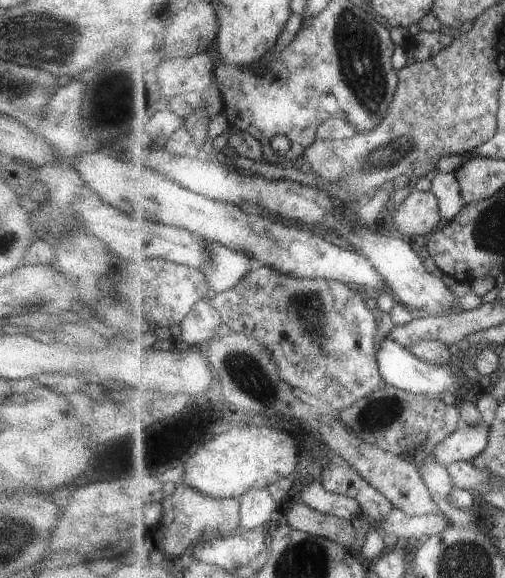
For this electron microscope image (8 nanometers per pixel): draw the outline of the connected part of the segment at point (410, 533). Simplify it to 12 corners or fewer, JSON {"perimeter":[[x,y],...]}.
{"perimeter":[[395,507],[379,522],[398,539],[432,537],[449,527],[442,510],[413,516]]}

